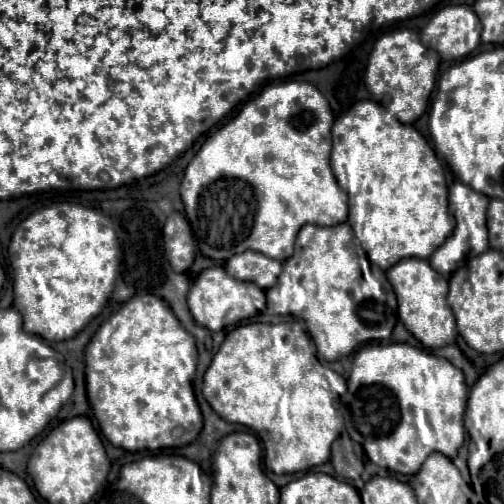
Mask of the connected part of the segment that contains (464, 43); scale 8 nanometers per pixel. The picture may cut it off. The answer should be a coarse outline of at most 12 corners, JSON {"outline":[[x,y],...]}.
{"outline":[[443,6],[421,40],[443,60],[479,46],[483,26],[471,6]]}

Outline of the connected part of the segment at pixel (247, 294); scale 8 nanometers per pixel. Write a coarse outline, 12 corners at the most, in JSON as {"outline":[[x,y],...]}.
{"outline":[[213,266],[187,304],[217,332],[260,313],[265,291]]}

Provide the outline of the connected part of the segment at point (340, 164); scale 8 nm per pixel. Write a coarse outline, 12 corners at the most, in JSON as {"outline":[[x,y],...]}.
{"outline":[[373,100],[331,128],[331,168],[381,270],[455,228],[427,140]]}

